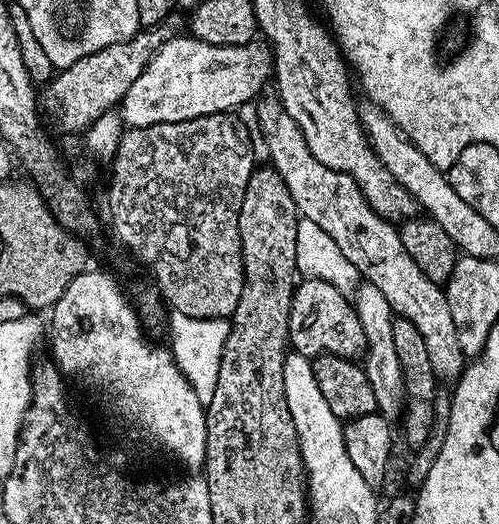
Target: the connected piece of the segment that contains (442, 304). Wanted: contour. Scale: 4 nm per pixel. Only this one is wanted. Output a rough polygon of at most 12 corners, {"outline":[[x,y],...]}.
{"outline":[[280,101],[257,118],[295,211],[317,222],[396,317],[440,381],[465,357],[447,293],[409,258],[357,182],[307,192],[307,152]]}

